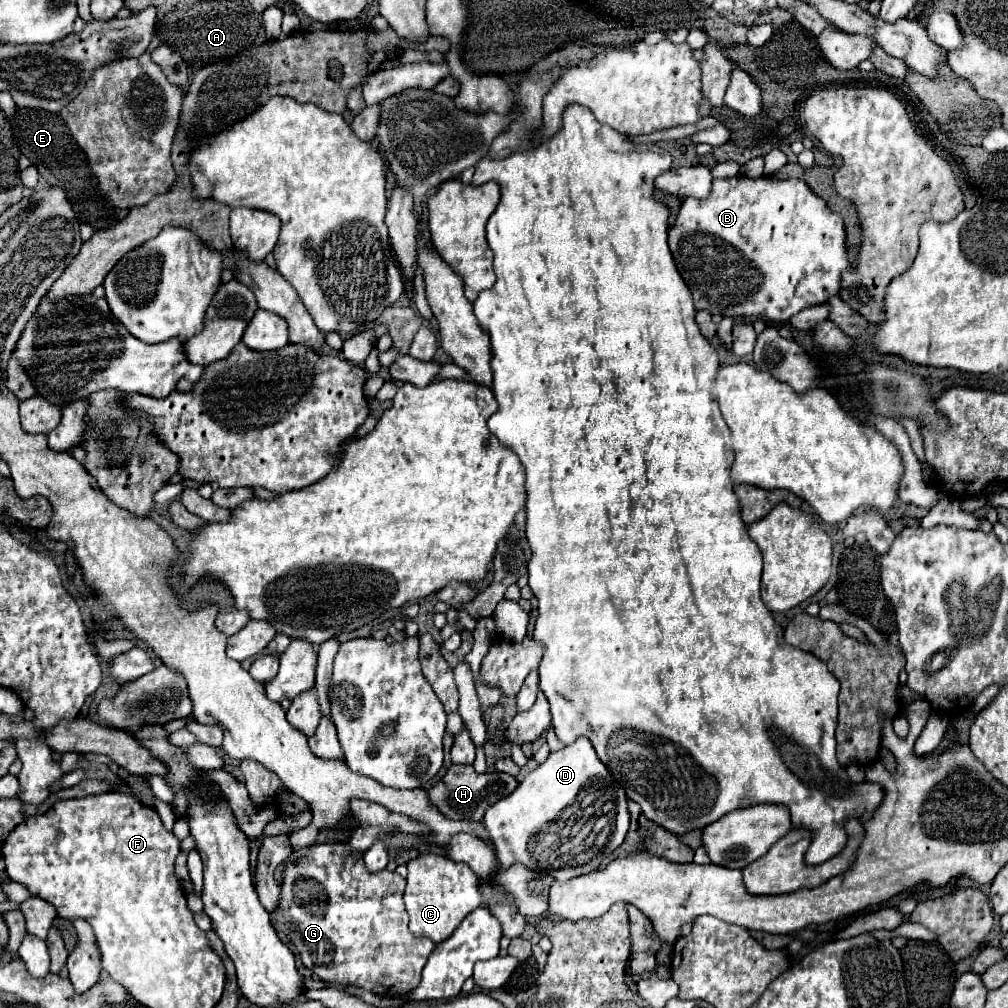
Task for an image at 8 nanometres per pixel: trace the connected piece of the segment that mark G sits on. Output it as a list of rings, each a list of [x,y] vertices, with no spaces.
[[[316,844],[298,862],[288,864],[282,874],[280,908],[272,916],[276,932],[284,932],[302,958],[302,964],[320,980],[340,986],[358,986],[382,996],[408,994],[420,984],[420,974],[434,946],[428,938],[414,938],[408,932],[408,914],[402,894],[406,880],[396,872],[370,874],[360,858],[346,854],[344,844]]]

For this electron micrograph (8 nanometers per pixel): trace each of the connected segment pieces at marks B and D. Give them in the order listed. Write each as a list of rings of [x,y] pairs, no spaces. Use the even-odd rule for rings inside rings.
[[[772,176],[714,180],[712,194],[706,200],[684,198],[676,224],[668,232],[668,244],[678,272],[692,292],[694,308],[728,318],[786,322],[800,310],[838,296],[842,272],[852,270],[842,218],[802,180],[780,180]]]
[[[580,736],[574,744],[550,752],[546,762],[530,772],[510,796],[490,806],[484,814],[484,824],[490,832],[496,858],[502,868],[520,862],[564,882],[596,870],[604,856],[622,844],[630,826],[630,812],[622,786],[616,784],[608,768],[600,762],[592,742],[586,736]],[[576,796],[580,804],[576,814],[580,820],[580,830],[570,834],[568,824],[558,834],[548,834],[542,842],[534,844],[534,836],[538,836],[548,822],[558,820],[562,810],[568,808]]]

